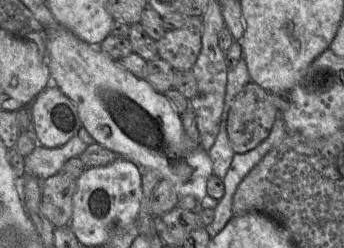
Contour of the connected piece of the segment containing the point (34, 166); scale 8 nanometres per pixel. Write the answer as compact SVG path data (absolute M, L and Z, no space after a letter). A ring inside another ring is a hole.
M78 135L55 148L37 145L25 156L25 173L44 180L58 173L68 159L80 156L87 146Z

